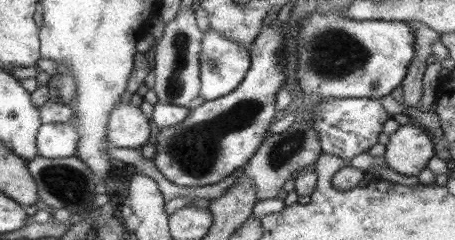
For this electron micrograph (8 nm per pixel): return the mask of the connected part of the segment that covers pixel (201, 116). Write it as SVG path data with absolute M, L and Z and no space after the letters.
M286 22L262 24L262 29L248 50L250 67L234 91L218 99L204 100L181 123L160 127L152 161L170 183L180 187L202 187L218 183L242 167L260 147L262 137L273 123L276 113L276 92L284 85L282 59L286 58L286 54L282 35L286 27Z

